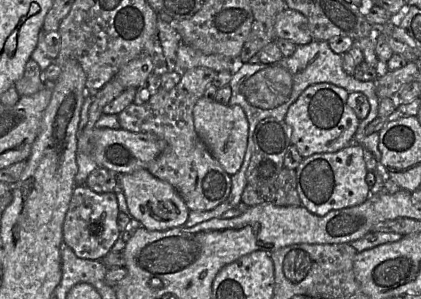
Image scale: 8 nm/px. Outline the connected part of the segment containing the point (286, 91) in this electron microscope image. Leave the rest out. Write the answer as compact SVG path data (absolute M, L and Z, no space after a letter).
M312 40L308 44L298 45L291 56L283 57L274 63L244 62L240 69L232 74L229 84L232 94L228 103L230 106L240 105L249 122L247 147L243 163L239 171L231 176L232 187L228 198L209 211L190 210L185 227L193 227L213 218L222 218L227 210L242 202L242 193L247 185L246 172L253 152L254 132L257 124L269 117L284 120L289 107L298 99L301 93L310 85L318 83L330 83L345 89L348 93L360 92L367 97L370 104L369 114L365 119L360 120L352 143L357 143L368 150L375 157L377 163L381 161L381 153L378 148L379 134L365 135L365 128L378 116L379 99L376 95L375 83L360 81L354 76L346 74L342 67L342 55L333 52L328 42Z

